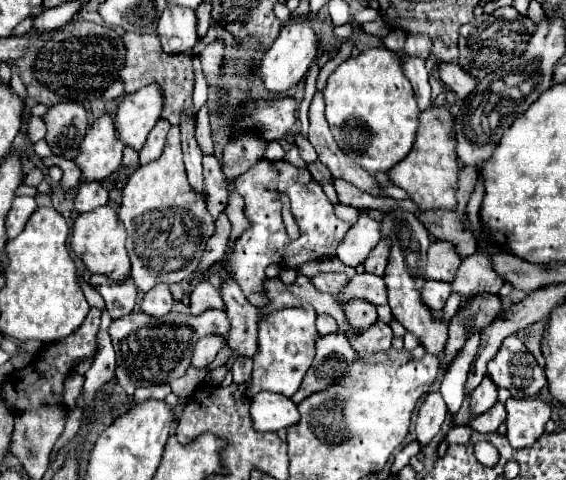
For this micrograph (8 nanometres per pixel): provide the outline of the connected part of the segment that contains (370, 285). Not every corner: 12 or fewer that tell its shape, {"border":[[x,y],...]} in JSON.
{"border":[[355,274],[335,296],[339,304],[367,300],[387,304],[383,278]]}

